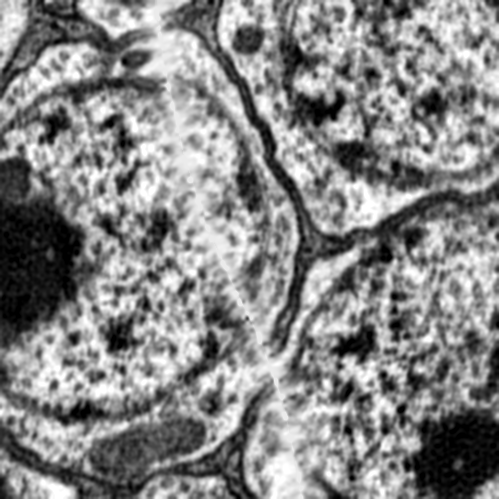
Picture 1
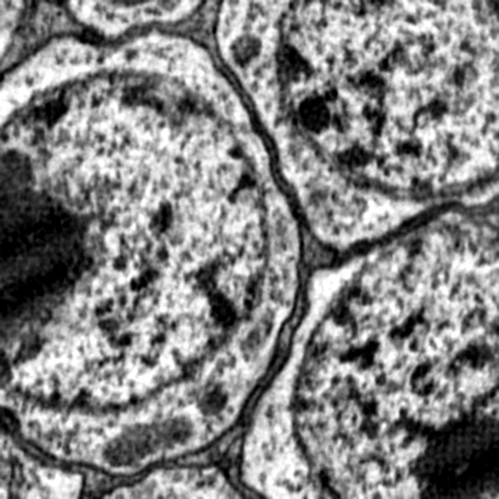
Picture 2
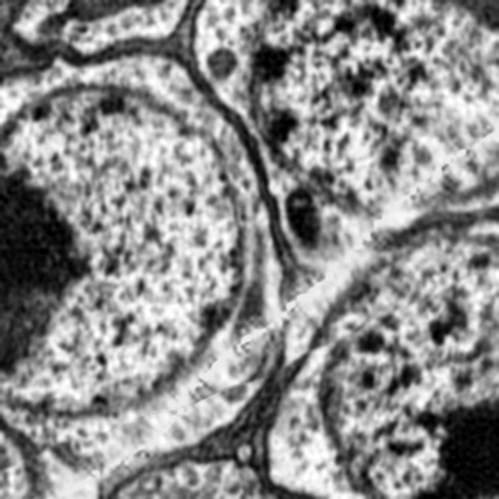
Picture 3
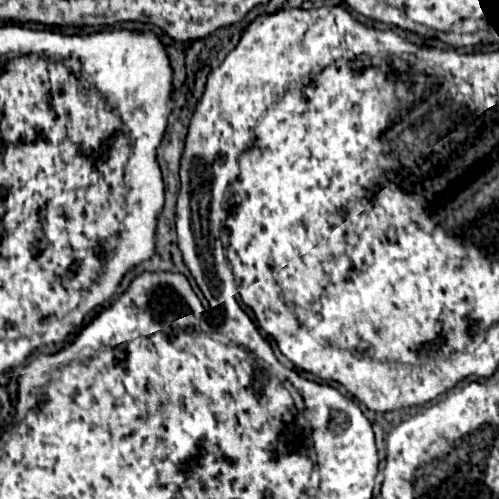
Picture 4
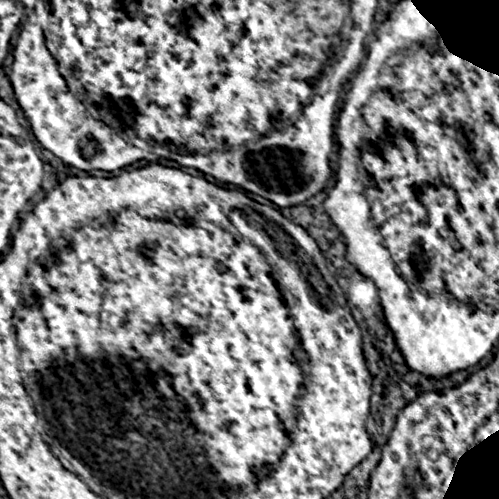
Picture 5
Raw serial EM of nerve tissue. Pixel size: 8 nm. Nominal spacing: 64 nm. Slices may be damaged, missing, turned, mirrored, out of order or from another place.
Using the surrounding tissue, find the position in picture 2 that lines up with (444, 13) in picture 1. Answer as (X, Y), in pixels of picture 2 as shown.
(446, 20)

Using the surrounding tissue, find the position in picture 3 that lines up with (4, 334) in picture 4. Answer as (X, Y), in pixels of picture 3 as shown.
(486, 253)

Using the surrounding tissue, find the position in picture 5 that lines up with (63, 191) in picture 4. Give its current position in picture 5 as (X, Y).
(429, 206)

